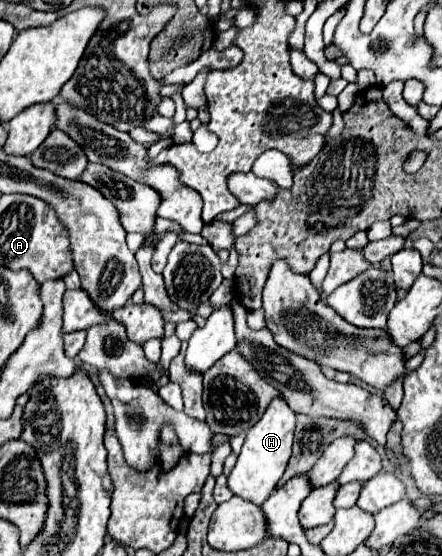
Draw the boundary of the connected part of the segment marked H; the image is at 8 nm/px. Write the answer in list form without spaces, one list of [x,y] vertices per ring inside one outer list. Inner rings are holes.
[[[274,397],[274,401],[270,401],[268,409],[264,411],[262,419],[254,427],[250,427],[250,431],[246,433],[238,461],[232,473],[228,475],[228,487],[232,489],[234,495],[240,495],[258,505],[262,505],[270,497],[270,493],[276,489],[276,483],[280,481],[288,465],[288,459],[292,455],[294,429],[296,429],[294,411],[286,405],[282,397]]]

